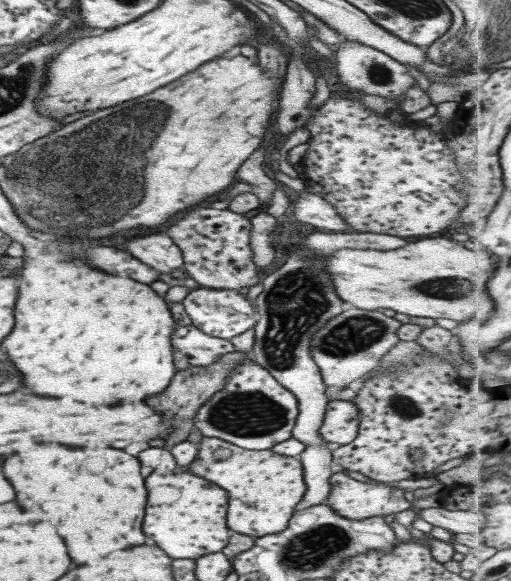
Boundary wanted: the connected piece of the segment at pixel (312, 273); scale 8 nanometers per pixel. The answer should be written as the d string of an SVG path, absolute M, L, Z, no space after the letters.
M311 229L305 231L307 233L303 234L303 239L298 247L310 251L310 255L312 255L310 260L289 254L280 267L261 277L260 283L263 288L254 301L258 320L252 327L254 342L250 351L251 360L268 371L273 379L281 387L288 389L297 400L298 414L291 433L293 439L297 439L304 445L304 450L299 457L305 492L297 503L295 511L323 504L331 490L328 479L332 474L329 470L332 452L319 435L328 397L324 393L326 385L323 383L319 368L310 354L310 336L315 330L321 329L326 321L343 311L343 302L337 297L333 285L329 285L330 275L322 270L318 259L328 257L338 249L397 249L410 241L410 239L399 239L399 237L391 237L391 235L375 235L369 231L327 232L315 230L317 233L309 233L312 231Z

